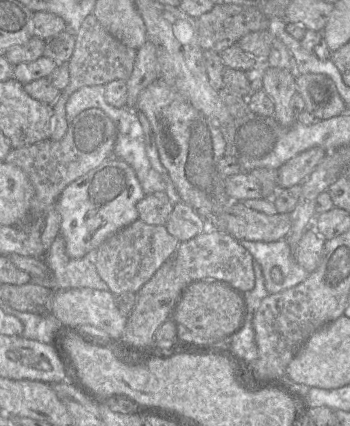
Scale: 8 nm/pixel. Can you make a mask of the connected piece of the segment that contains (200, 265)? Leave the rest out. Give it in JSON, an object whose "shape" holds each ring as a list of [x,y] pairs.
{"shape":[[[208,228],[190,240],[180,242],[173,258],[175,271],[186,285],[190,281],[215,278],[229,283],[244,293],[252,290],[255,285],[253,256],[239,240],[228,233]]]}

